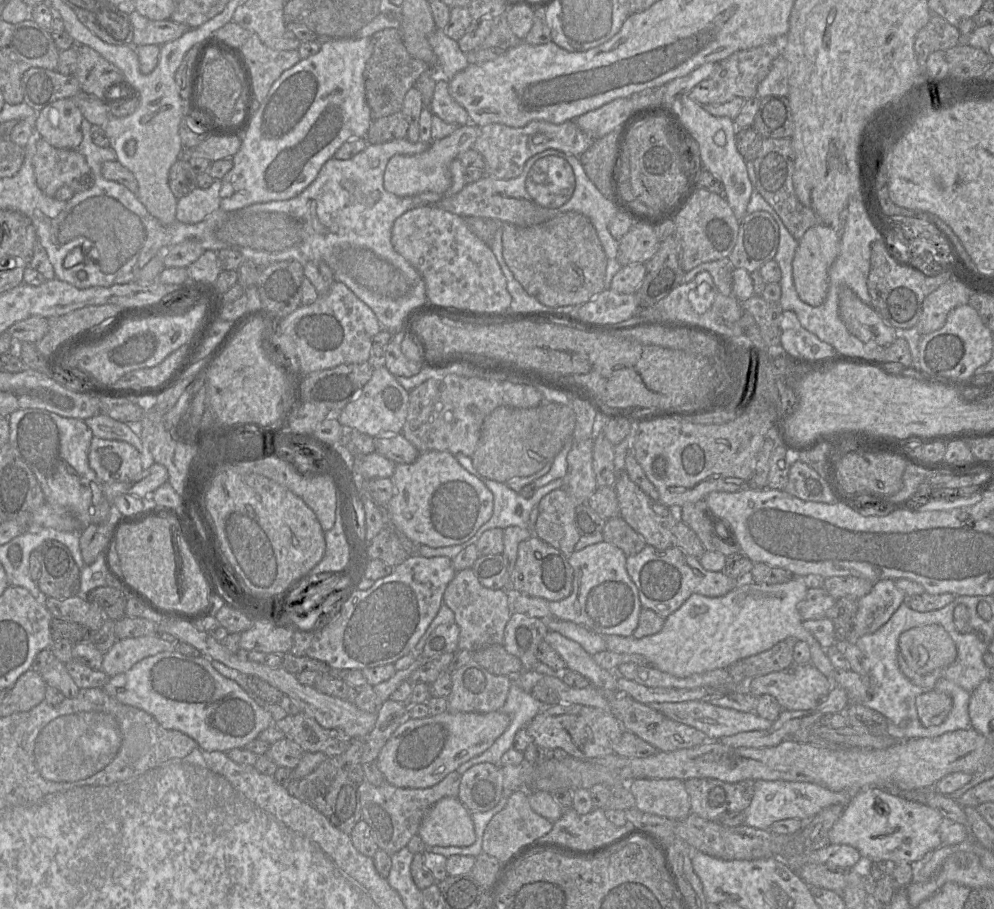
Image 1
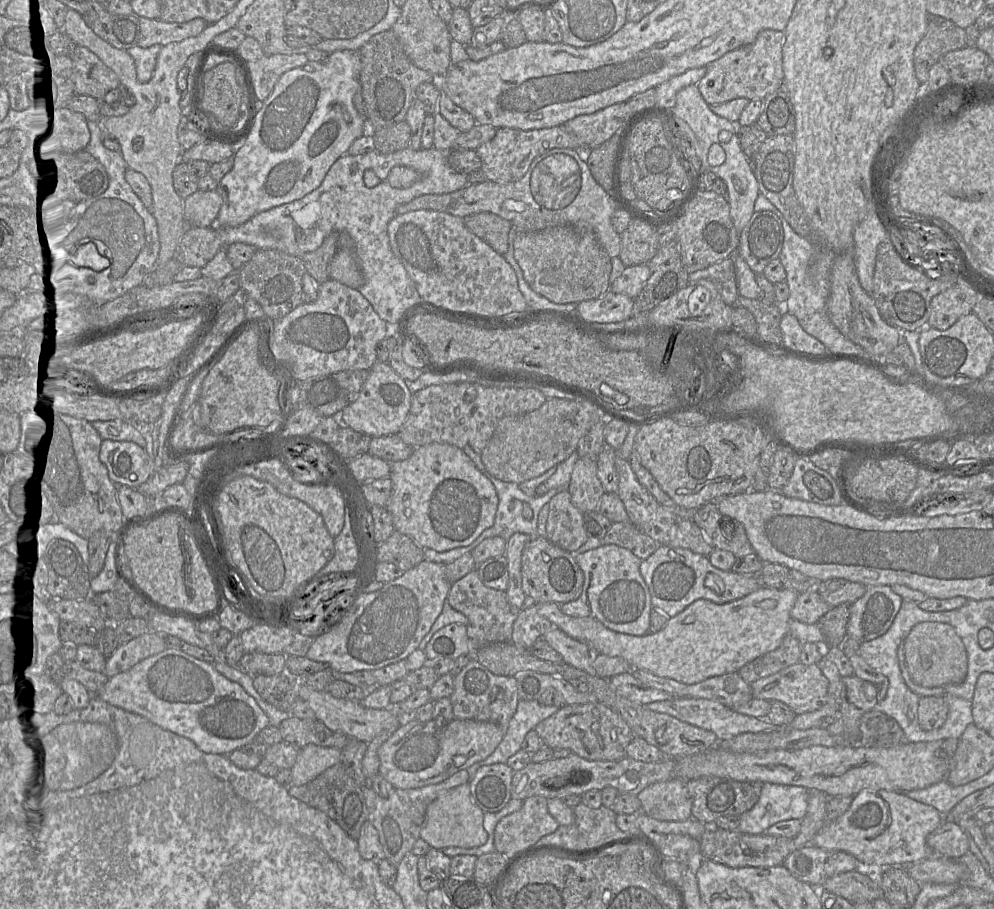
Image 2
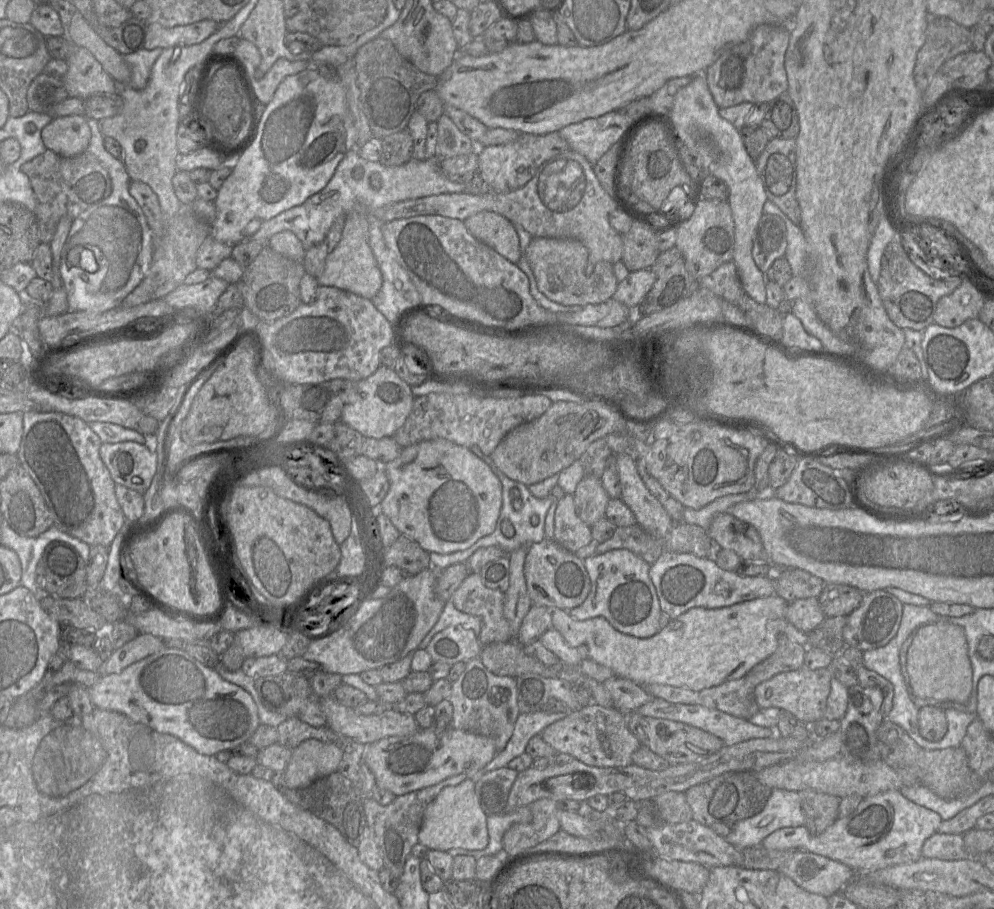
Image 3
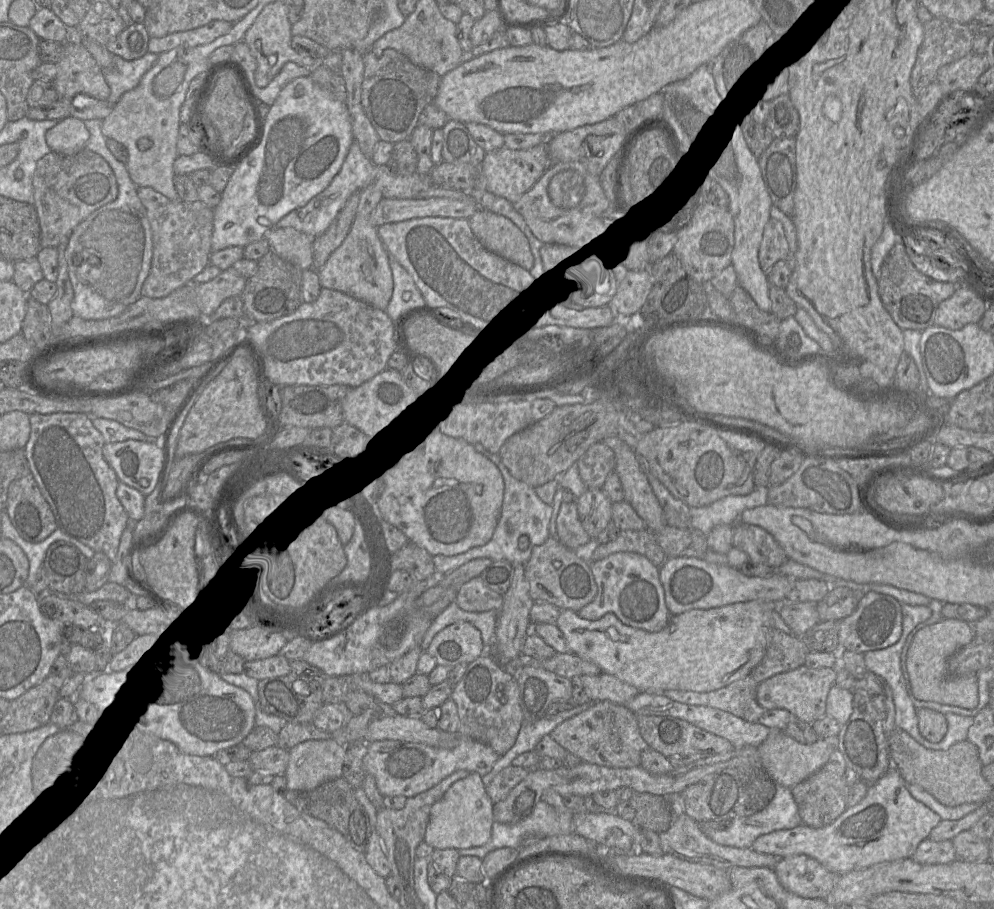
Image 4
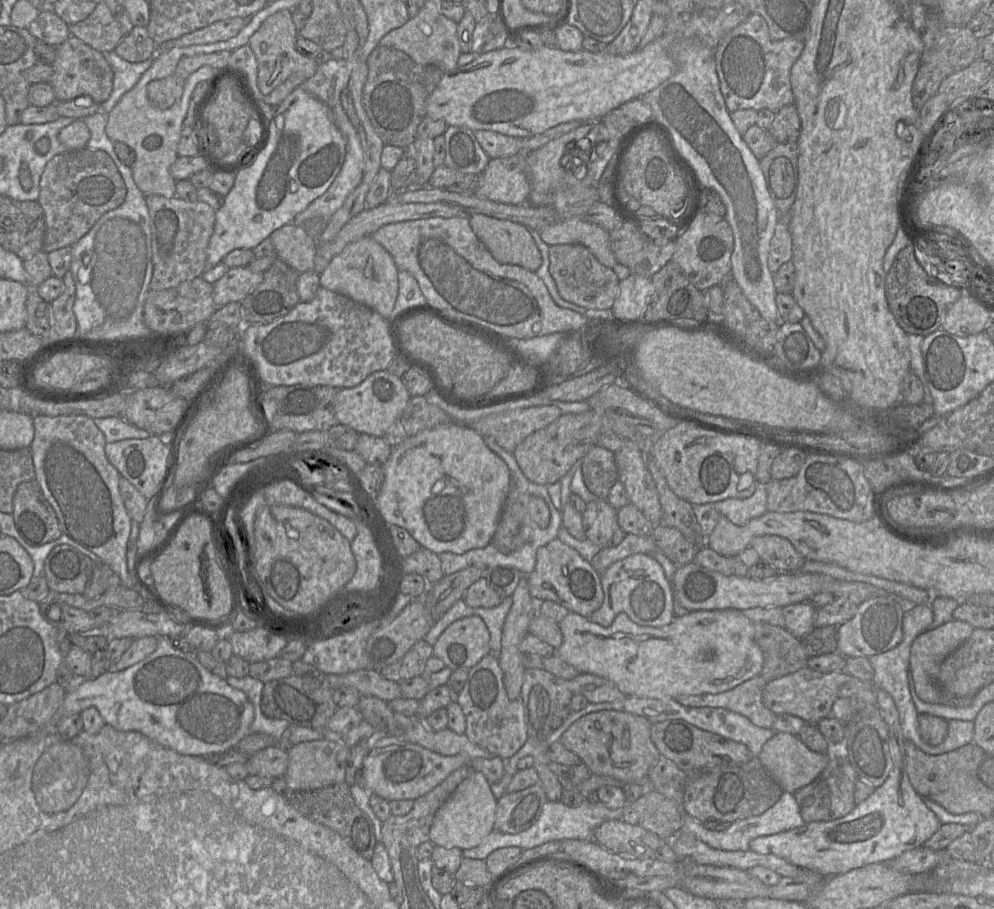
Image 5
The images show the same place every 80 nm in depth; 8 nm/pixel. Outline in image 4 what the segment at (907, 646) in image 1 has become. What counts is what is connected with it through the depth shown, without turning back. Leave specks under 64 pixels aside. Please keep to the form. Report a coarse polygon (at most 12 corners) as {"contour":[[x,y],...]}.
{"contour":[[943,618],[908,649],[920,701],[973,709],[976,673],[953,678],[947,660],[974,638],[972,624]]}

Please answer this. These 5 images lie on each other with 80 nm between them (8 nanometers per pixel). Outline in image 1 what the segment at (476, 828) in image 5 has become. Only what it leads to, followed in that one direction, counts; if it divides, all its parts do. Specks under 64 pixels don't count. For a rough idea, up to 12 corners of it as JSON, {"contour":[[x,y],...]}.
{"contour":[[445,797],[425,814],[426,846],[467,847],[476,840],[471,812]]}

